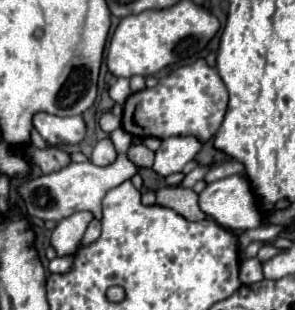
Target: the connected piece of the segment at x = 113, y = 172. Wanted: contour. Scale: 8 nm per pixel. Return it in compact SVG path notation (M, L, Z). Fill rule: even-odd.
M123 128L114 130L110 134L118 153L116 161L106 165L106 167L96 167L94 163L70 163L62 171L50 173L50 175L40 175L36 179L28 179L20 185L20 197L26 203L26 213L30 217L38 217L44 221L60 221L64 217L70 217L72 213L78 211L90 211L94 213L96 219L102 217L100 203L104 195L112 189L122 185L124 181L130 181L138 173L138 165L134 165L127 157L127 151L131 142L131 135Z

